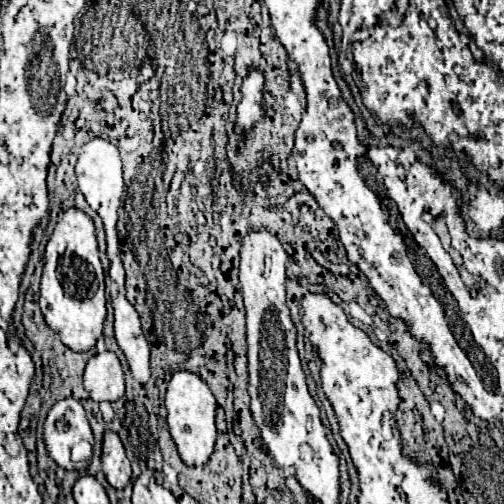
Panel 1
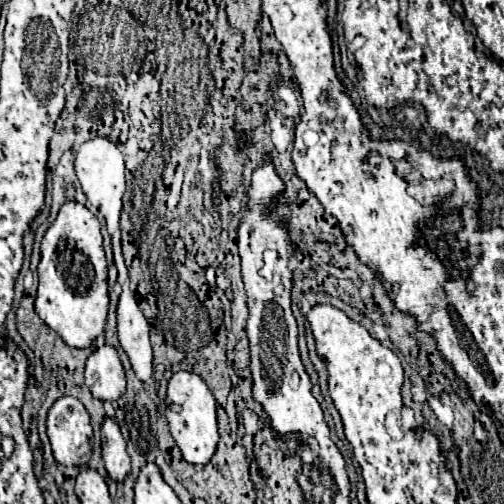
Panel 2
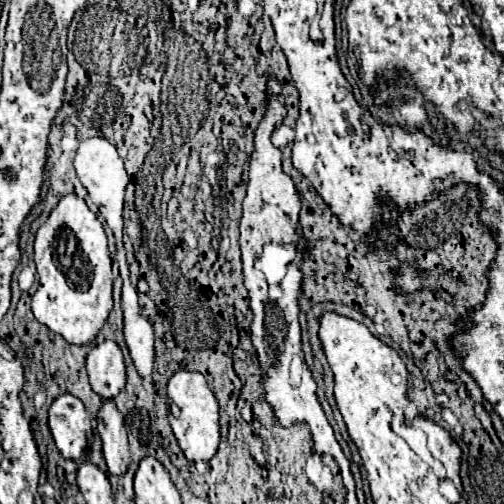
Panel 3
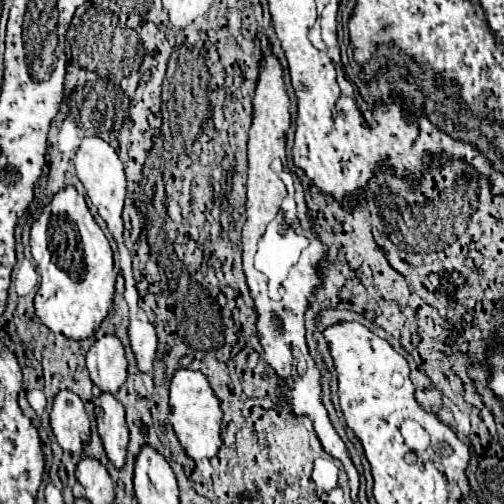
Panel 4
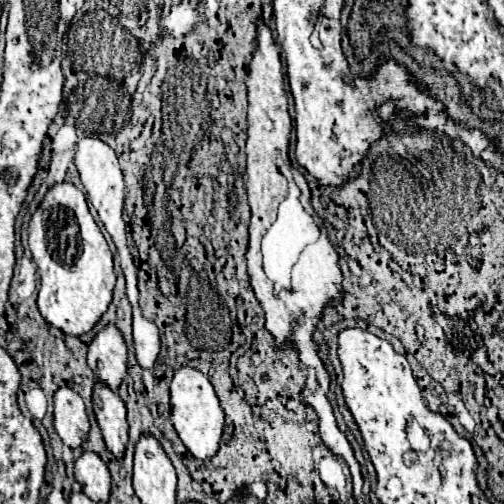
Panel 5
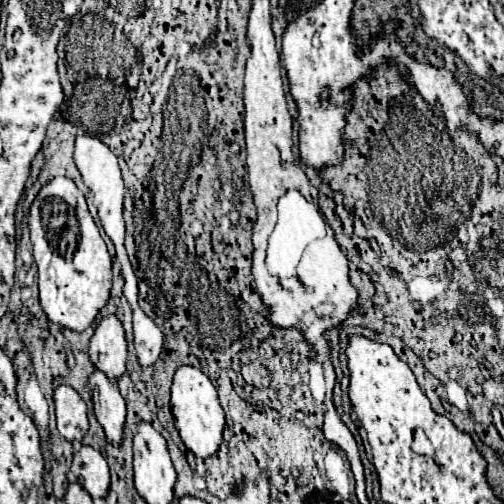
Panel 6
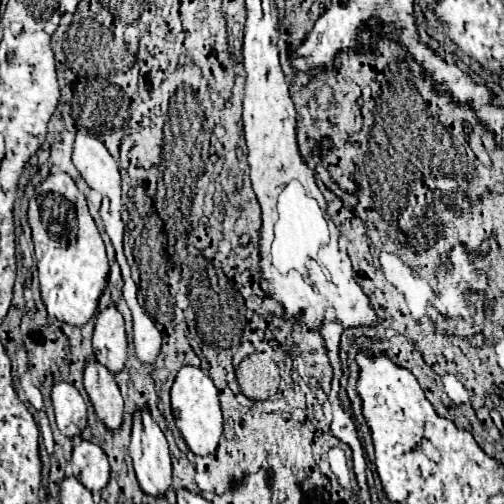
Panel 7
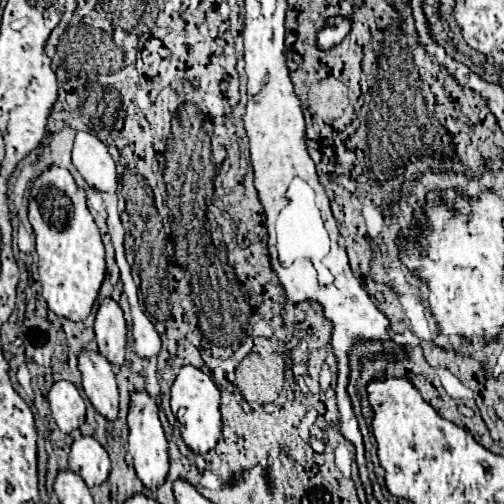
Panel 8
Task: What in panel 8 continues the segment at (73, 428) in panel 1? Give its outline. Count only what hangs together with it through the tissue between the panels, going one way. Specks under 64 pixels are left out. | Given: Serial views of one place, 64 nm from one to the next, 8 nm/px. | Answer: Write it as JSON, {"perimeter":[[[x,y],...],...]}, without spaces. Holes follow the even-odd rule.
{"perimeter":[[[58,380],[48,392],[50,412],[58,428],[66,434],[84,424],[84,400],[72,382]]]}

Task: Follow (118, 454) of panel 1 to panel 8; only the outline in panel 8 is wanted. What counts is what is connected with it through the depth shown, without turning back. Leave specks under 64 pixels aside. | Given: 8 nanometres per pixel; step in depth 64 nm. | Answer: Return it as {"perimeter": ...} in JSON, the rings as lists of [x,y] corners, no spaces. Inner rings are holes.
{"perimeter":[[[82,348],[78,356],[78,370],[82,374],[82,388],[92,406],[108,420],[118,416],[118,388],[112,364],[100,354]]]}

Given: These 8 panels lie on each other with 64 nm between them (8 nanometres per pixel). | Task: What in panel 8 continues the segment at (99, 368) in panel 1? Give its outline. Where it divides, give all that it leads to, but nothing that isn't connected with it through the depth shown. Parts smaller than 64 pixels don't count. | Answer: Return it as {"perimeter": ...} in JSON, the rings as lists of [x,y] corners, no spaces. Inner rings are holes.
{"perimeter":[[[110,296],[100,302],[94,332],[96,332],[98,350],[112,364],[122,364],[126,350],[126,320],[122,308]]]}

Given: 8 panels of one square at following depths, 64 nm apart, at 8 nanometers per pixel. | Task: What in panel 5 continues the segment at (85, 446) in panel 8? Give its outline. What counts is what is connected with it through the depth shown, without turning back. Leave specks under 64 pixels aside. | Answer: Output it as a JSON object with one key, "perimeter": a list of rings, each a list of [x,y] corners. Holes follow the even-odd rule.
{"perimeter":[[[84,450],[76,458],[76,462],[74,462],[74,476],[76,476],[76,482],[82,486],[82,492],[86,496],[90,496],[94,502],[106,502],[110,498],[110,472],[108,472],[108,466],[102,462],[102,458],[96,452]]]}

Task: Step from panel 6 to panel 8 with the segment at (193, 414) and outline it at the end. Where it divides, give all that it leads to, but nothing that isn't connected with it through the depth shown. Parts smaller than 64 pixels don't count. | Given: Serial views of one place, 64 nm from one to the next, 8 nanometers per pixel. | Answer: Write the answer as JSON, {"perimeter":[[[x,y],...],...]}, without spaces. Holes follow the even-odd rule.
{"perimeter":[[[184,366],[180,374],[176,376],[172,384],[172,410],[178,410],[176,414],[182,432],[182,440],[194,454],[206,454],[210,452],[222,432],[222,420],[220,420],[220,392],[214,386],[212,378],[204,374],[200,368]]]}

